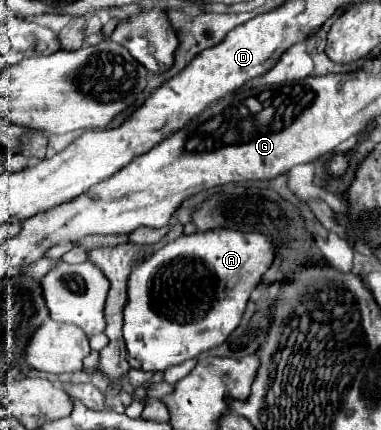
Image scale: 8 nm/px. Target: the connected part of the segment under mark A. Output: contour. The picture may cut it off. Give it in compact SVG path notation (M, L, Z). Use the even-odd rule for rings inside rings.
M214 228L190 236L182 234L146 260L138 262L128 278L128 302L124 306L124 342L130 366L148 372L162 372L168 366L220 346L240 326L246 302L258 286L260 276L272 266L276 250L276 244L272 244L262 232Z

